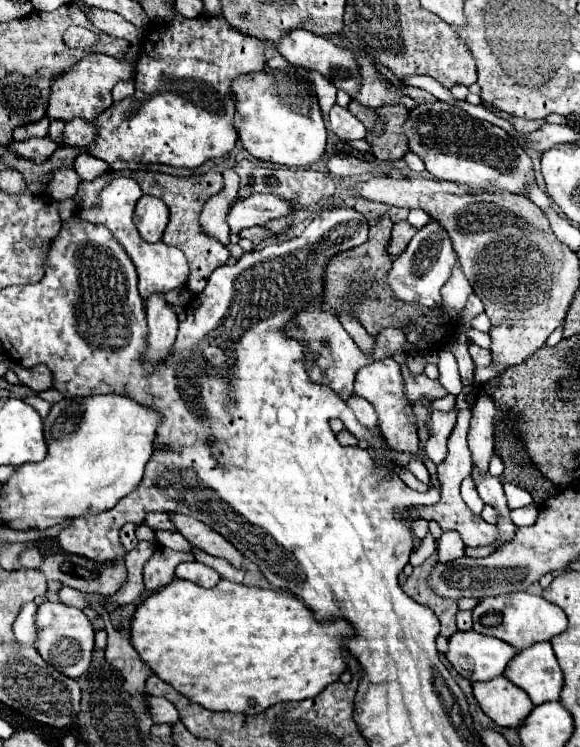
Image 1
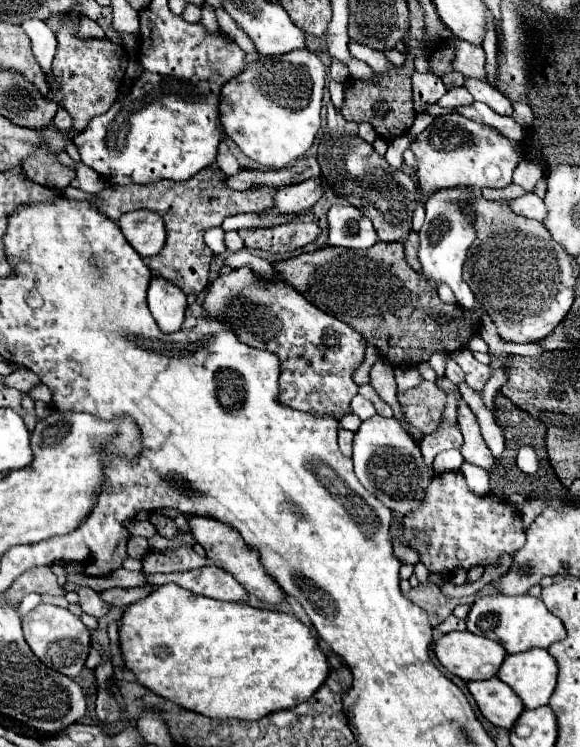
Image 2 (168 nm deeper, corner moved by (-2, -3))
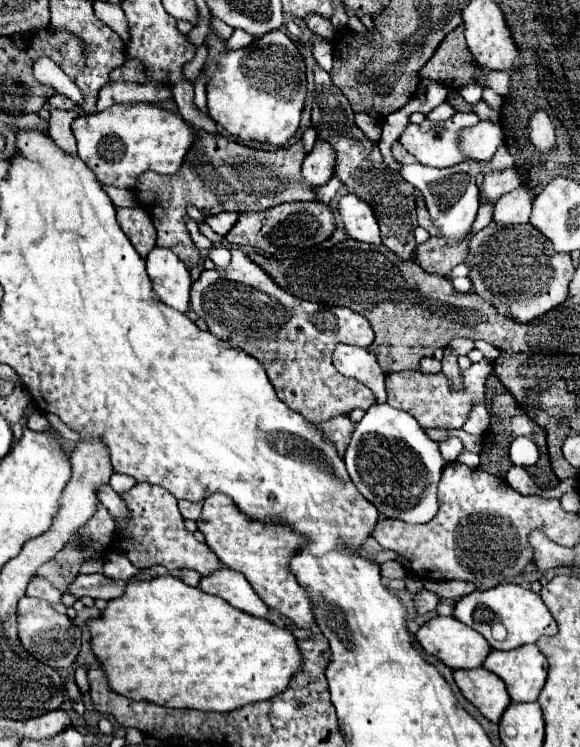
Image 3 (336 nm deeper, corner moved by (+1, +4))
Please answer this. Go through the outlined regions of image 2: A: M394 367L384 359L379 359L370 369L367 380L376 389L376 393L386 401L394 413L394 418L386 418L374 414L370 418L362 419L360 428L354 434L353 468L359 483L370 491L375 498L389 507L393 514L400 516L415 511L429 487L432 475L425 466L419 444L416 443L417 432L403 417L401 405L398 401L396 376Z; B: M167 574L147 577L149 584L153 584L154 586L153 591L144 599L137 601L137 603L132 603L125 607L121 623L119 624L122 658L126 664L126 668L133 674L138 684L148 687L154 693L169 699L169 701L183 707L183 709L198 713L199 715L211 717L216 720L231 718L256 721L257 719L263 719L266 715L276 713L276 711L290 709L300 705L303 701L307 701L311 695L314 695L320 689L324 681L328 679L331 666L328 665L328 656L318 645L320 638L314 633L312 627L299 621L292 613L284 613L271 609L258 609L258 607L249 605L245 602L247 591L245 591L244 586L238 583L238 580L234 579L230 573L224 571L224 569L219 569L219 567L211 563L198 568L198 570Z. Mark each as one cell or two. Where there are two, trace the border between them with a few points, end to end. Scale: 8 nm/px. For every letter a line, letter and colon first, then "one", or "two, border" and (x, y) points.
A: two, border (394, 418), (404, 429), (415, 438)
B: two, border (154, 587), (172, 581), (196, 594), (210, 596), (219, 600), (244, 602)

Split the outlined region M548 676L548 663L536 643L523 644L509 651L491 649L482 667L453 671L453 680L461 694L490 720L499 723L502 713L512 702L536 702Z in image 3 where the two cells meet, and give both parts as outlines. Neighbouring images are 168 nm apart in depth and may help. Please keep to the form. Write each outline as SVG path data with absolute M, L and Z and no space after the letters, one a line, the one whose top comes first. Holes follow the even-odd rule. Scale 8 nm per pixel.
M536 643L509 651L491 649L482 667L503 680L512 702L536 702L548 676L548 663Z
M483 667L455 670L453 671L453 680L466 700L469 700L482 716L490 720L490 722L499 723L502 713L512 703L503 680L496 674L493 674L493 672L490 672L490 670L485 670Z

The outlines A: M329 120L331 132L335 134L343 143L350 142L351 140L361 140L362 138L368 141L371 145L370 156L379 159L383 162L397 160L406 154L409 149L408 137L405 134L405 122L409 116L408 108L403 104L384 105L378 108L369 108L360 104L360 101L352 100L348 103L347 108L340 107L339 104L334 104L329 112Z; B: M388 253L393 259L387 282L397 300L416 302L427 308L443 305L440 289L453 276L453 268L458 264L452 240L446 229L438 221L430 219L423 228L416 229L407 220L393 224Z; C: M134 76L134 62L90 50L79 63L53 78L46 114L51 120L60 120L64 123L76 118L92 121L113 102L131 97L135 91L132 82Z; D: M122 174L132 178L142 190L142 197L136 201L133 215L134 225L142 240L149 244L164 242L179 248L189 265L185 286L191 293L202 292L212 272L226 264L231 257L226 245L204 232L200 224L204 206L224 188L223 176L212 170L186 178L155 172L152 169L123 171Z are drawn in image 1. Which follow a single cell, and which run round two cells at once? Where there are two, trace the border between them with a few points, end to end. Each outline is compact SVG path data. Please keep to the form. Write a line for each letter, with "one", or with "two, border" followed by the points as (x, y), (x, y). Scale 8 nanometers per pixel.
A: two, border (347, 108), (365, 128), (365, 137)
B: two, border (417, 229), (403, 251), (392, 258)
C: two, border (131, 82), (118, 82), (111, 89), (113, 101)
D: two, border (142, 195), (154, 195), (167, 208), (168, 220), (161, 241)

